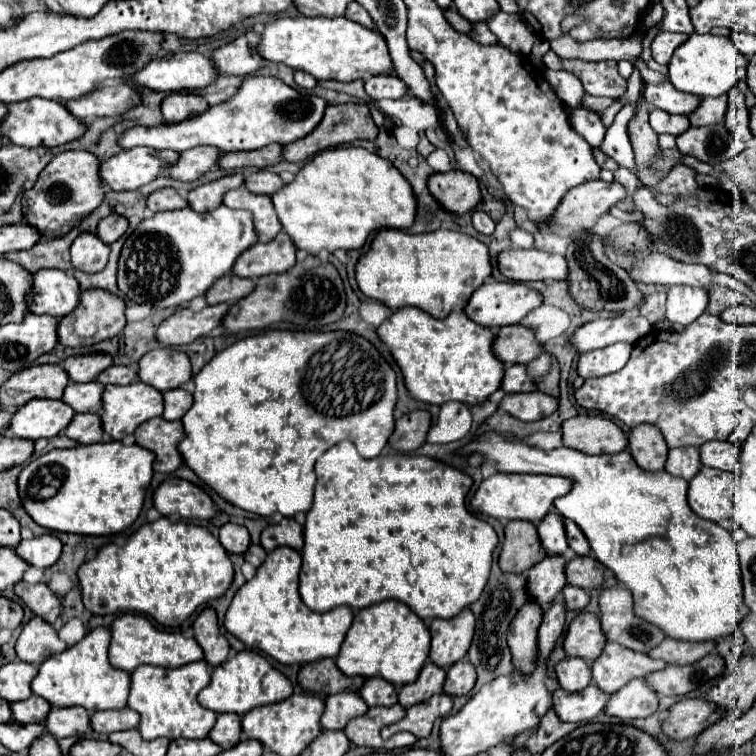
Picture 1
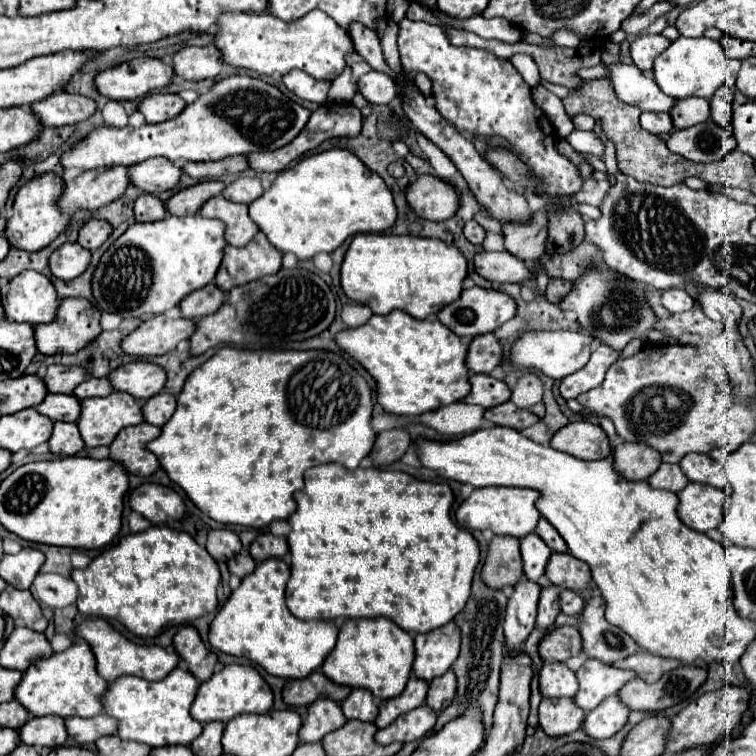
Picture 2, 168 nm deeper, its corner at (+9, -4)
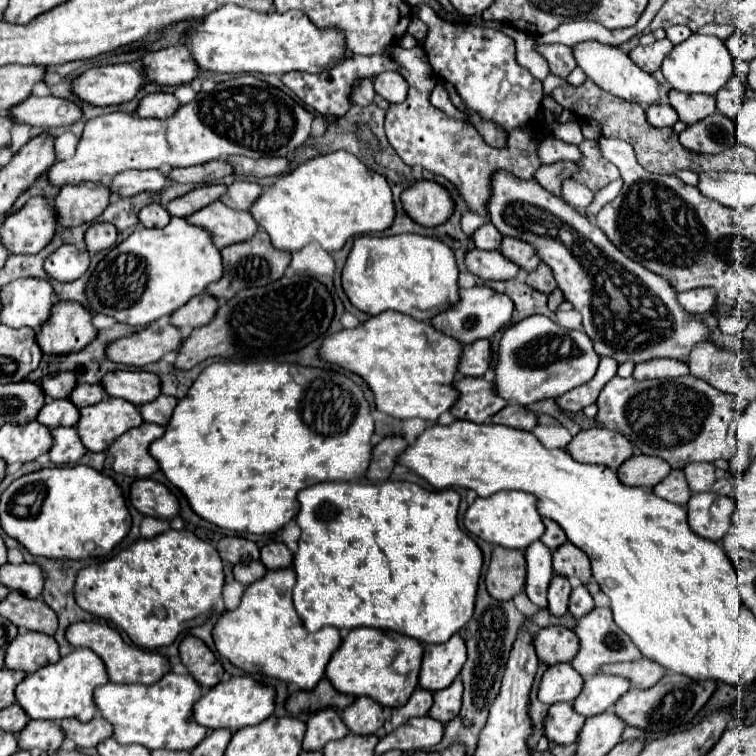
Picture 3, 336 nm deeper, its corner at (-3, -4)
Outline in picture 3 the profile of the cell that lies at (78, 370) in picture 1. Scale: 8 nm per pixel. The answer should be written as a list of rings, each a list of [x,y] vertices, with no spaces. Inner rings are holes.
[[[58,371],[58,373],[52,373],[52,375],[46,375],[42,381],[40,381],[44,393],[52,399],[66,399],[74,387],[76,387],[76,375],[70,373],[70,371]]]

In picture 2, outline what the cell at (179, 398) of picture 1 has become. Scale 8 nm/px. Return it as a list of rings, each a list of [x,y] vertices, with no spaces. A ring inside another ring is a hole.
[[[158,393],[144,401],[142,405],[142,415],[146,423],[152,423],[156,427],[162,427],[174,413],[176,409],[176,399],[168,393]]]

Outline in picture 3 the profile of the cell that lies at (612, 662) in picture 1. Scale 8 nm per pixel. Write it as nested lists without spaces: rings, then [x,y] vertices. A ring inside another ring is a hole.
[[[596,673],[584,681],[582,693],[574,701],[574,709],[584,715],[592,717],[598,713],[608,711],[626,691],[630,689],[630,681],[620,675],[606,675]]]

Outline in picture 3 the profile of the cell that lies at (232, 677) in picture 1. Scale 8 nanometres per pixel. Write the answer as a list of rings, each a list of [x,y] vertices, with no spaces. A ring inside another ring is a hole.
[[[234,675],[228,681],[220,681],[216,687],[208,689],[200,701],[194,705],[194,719],[196,723],[208,729],[230,729],[232,733],[246,727],[258,725],[260,721],[268,719],[274,713],[276,705],[276,689],[272,685],[264,685],[250,675]]]

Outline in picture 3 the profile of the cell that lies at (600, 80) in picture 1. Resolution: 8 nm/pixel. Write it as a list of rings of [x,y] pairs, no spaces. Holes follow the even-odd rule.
[[[538,45],[536,51],[548,61],[550,73],[556,77],[568,77],[570,71],[576,67],[574,51],[566,45]]]

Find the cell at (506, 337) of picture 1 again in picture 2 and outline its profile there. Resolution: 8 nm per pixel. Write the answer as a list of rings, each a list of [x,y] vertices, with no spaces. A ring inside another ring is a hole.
[[[492,333],[474,337],[468,345],[466,367],[470,373],[490,373],[500,365],[500,343]]]

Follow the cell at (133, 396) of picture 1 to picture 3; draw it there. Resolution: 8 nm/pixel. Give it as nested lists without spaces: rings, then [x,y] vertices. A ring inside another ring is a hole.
[[[108,397],[106,401],[80,409],[80,421],[76,429],[86,449],[106,451],[122,433],[142,423],[144,419],[134,403]]]

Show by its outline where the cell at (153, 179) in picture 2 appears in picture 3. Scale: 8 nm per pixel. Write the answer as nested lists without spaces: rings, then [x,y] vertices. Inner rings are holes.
[[[148,169],[148,171],[124,171],[118,173],[108,181],[110,189],[114,189],[120,197],[132,197],[142,191],[164,191],[172,181],[162,169]]]

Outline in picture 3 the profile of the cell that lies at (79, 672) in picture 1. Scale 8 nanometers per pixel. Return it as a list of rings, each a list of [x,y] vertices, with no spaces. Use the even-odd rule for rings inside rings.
[[[74,649],[58,663],[44,665],[36,673],[26,675],[16,689],[16,701],[28,713],[30,719],[60,721],[64,717],[76,717],[80,721],[90,721],[96,717],[94,689],[104,683],[108,683],[108,673],[100,657],[96,657],[92,649]]]

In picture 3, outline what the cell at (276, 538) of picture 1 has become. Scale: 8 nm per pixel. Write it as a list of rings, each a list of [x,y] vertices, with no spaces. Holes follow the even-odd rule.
[[[268,543],[260,549],[260,559],[266,565],[266,569],[280,569],[280,567],[292,567],[292,551],[284,543]]]

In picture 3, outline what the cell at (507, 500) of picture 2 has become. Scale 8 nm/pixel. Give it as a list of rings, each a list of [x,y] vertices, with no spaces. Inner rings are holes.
[[[500,491],[490,497],[478,497],[464,515],[464,525],[470,533],[478,535],[480,539],[502,545],[508,549],[526,549],[530,543],[538,541],[544,533],[544,523],[536,507],[538,499],[524,491]]]

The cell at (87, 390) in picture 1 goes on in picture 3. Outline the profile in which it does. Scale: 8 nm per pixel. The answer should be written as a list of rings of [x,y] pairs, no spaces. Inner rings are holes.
[[[50,399],[44,409],[38,413],[38,421],[48,425],[50,429],[66,425],[74,427],[80,419],[80,409],[72,405],[70,399]]]

